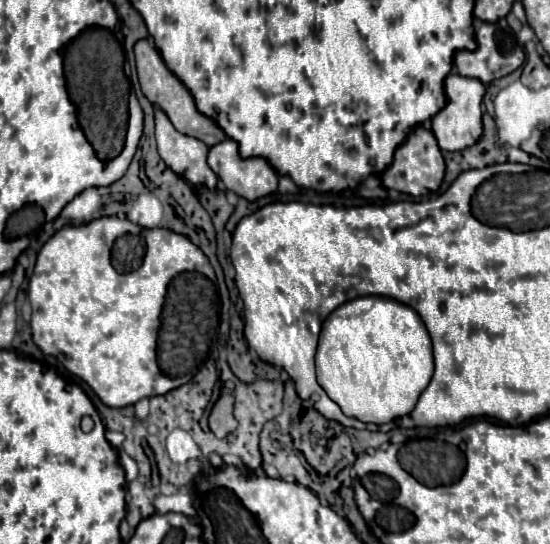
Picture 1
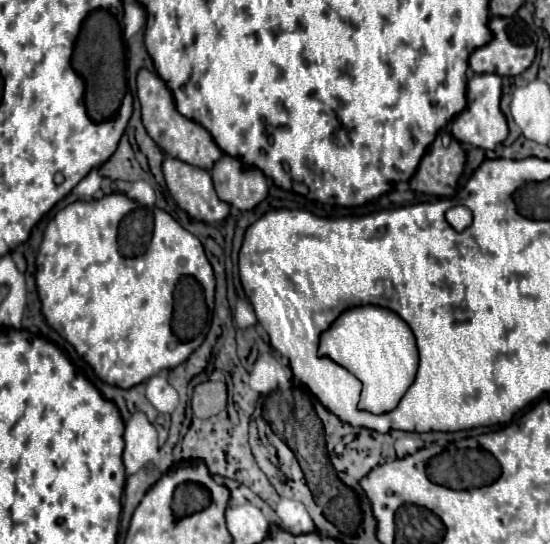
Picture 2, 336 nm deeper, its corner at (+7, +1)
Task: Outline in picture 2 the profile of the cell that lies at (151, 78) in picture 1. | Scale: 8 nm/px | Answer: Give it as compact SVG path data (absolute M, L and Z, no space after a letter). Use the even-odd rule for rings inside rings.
M142 69L138 73L136 83L138 83L138 101L140 101L140 109L142 109L142 123L144 123L144 127L148 131L148 135L152 137L152 141L168 157L174 157L174 159L180 159L180 161L184 161L188 165L210 171L214 167L216 159L222 157L222 151L212 141L210 133L202 125L198 125L196 121L190 121L190 119L186 119L184 115L178 113L170 89L166 87L166 83L156 73L152 73L148 69Z

